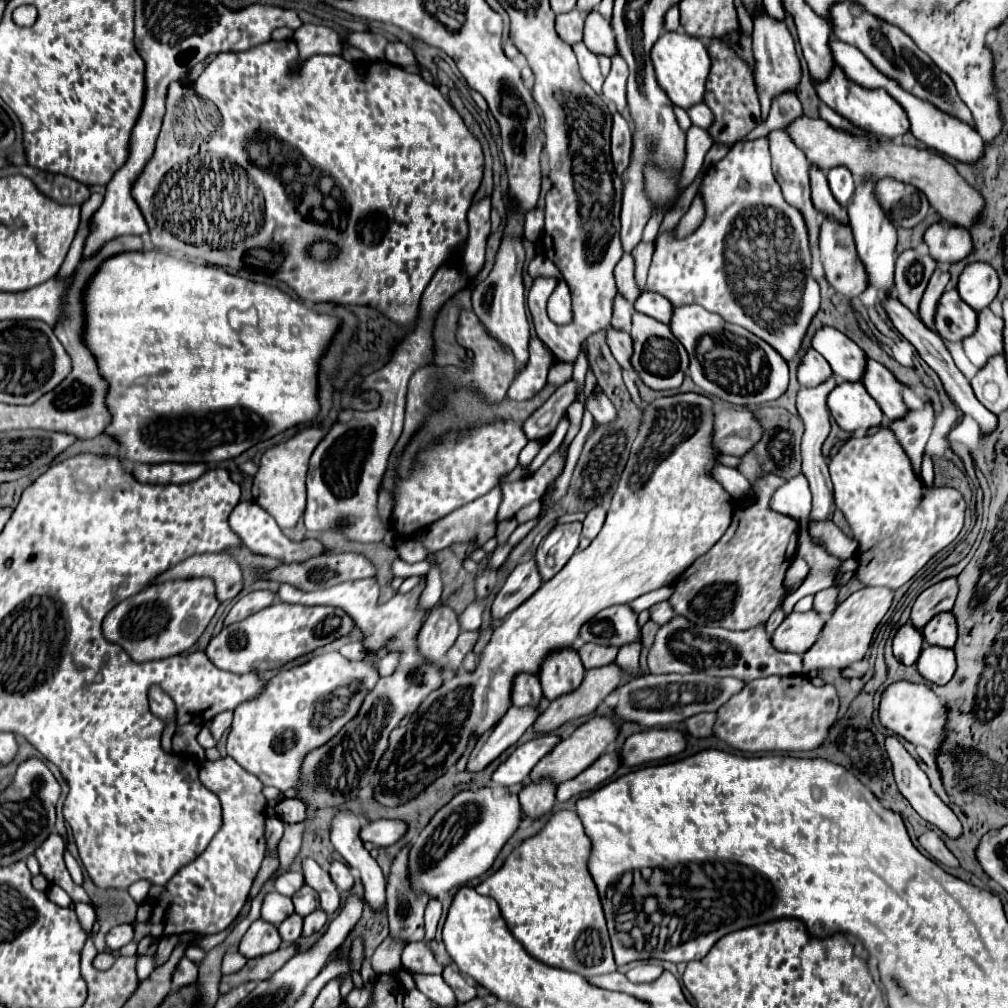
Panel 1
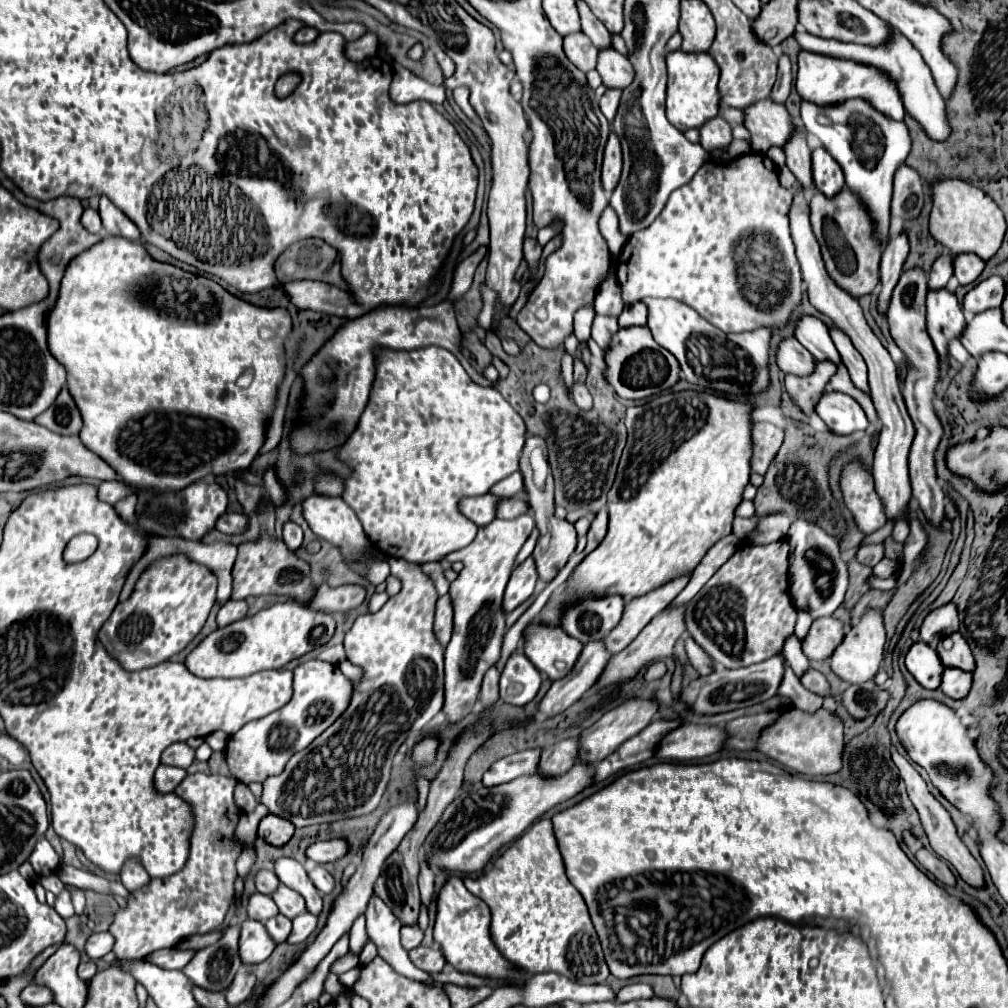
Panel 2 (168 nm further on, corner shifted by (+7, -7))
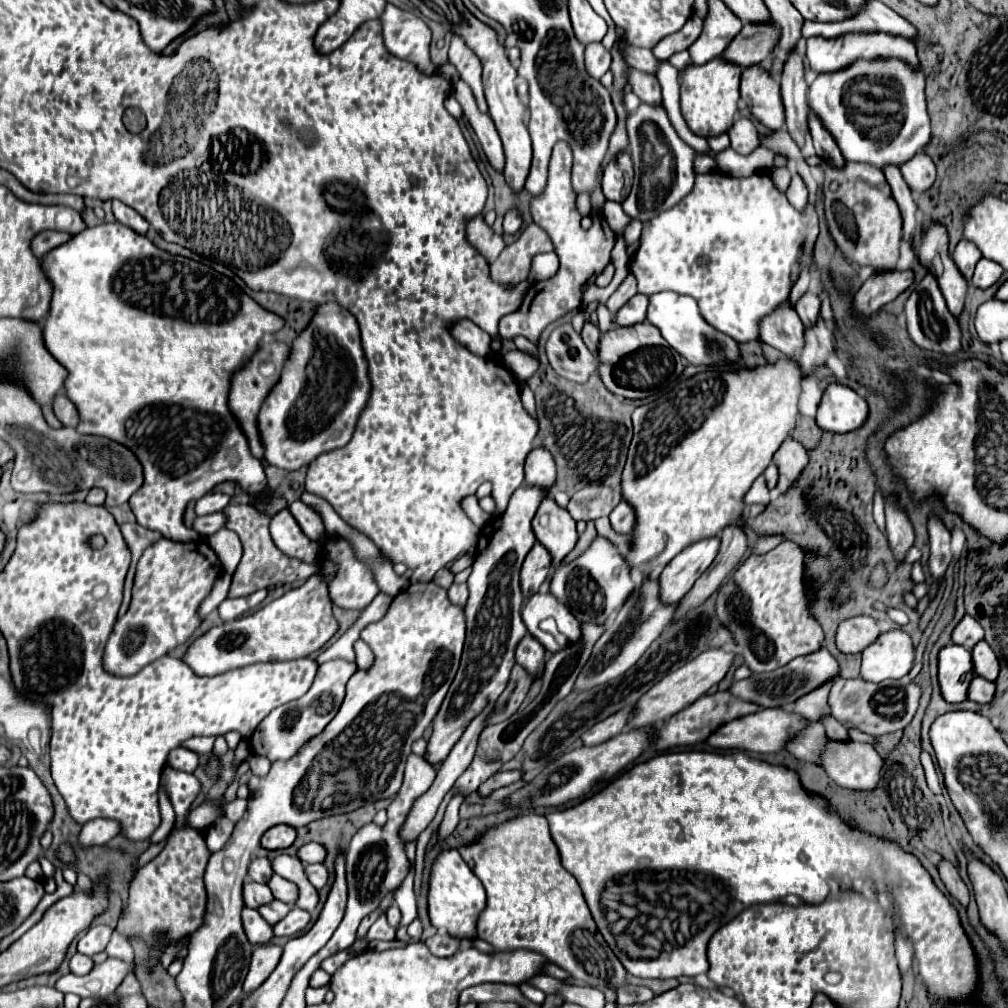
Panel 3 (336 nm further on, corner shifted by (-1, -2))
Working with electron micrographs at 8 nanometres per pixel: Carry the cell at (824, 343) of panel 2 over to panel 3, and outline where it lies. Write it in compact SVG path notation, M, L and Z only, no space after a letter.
M814 293L802 295L802 299L796 303L796 313L806 327L814 325L814 321L818 321L820 315L820 299Z

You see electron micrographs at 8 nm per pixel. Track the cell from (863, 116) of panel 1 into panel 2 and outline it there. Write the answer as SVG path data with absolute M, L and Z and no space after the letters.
M802 50L798 54L798 80L796 80L796 90L804 100L810 100L818 106L828 106L834 102L842 102L846 98L870 98L882 114L890 114L890 118L904 118L904 104L898 92L896 82L890 78L890 74L882 72L880 68L860 64L854 60L840 60L824 54L814 54Z

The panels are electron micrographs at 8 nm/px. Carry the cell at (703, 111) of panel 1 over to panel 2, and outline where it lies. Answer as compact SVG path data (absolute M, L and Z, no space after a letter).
M722 116L712 118L710 122L706 122L700 128L700 144L708 152L726 150L730 146L730 142L732 142L732 126Z

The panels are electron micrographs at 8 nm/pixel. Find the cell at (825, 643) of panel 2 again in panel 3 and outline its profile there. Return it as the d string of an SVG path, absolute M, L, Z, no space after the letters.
M858 615L838 625L836 645L842 653L860 653L878 635L880 635L880 629L876 627L876 621L868 615Z

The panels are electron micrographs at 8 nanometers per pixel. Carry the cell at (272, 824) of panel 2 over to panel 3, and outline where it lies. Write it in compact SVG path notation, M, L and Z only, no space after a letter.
M274 825L262 835L262 847L266 849L286 849L294 843L296 829L290 825Z

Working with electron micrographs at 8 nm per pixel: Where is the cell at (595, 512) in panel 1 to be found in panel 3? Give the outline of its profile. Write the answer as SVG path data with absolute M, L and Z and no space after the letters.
M620 501L616 509L610 513L610 525L614 527L616 533L630 533L634 527L634 513L632 507L626 501Z

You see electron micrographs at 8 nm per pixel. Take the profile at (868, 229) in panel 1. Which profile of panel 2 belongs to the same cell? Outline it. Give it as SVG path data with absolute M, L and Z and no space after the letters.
M850 98L840 104L822 106L822 112L830 118L830 126L818 124L818 112L820 108L814 102L802 100L800 114L802 124L810 132L807 137L807 144L813 151L822 147L830 152L830 156L840 164L846 186L854 190L870 210L870 216L876 218L876 234L886 244L888 226L890 226L890 202L892 202L892 180L898 166L908 158L912 148L912 138L908 132L906 122L896 122L890 116L878 112L870 102L862 98Z

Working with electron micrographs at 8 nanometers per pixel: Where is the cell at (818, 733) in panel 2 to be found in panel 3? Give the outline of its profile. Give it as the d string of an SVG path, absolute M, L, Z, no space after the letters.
M826 739L820 767L826 775L848 789L872 789L880 781L884 761L868 743Z

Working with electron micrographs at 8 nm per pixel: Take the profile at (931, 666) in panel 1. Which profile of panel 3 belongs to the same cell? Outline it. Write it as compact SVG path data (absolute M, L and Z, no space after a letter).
M974 677L974 681L970 681L970 689L968 689L968 699L976 701L976 703L988 703L994 697L994 689L996 685L992 681L986 681L984 677Z

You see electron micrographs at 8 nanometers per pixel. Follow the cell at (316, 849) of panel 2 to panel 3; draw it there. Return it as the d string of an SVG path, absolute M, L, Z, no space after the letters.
M306 843L306 845L302 845L302 849L298 851L298 857L300 857L304 863L324 863L324 859L326 859L326 849L322 849L322 845Z

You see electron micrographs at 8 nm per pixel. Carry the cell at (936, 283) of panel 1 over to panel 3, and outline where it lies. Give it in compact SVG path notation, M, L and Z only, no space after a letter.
M964 239L956 245L954 255L952 255L956 267L960 269L960 273L962 273L968 281L970 281L970 277L972 277L974 265L976 265L976 261L978 261L980 257L982 257L982 253L978 253L978 247L976 247L974 243L970 243L970 241L964 241Z

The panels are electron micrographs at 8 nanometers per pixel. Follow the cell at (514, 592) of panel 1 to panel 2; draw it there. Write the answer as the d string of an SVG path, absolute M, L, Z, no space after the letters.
M526 558L522 564L518 564L508 580L506 586L506 594L504 594L504 612L510 614L516 606L520 606L522 602L526 602L536 586L538 574L536 574L536 566L534 566L534 558Z

